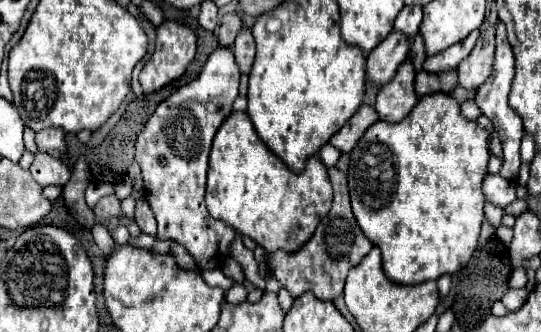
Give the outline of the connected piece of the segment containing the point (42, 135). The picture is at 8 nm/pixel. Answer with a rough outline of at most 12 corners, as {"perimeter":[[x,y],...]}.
{"perimeter":[[46,128],[36,134],[40,152],[58,150],[64,154],[66,142],[60,128]]}

